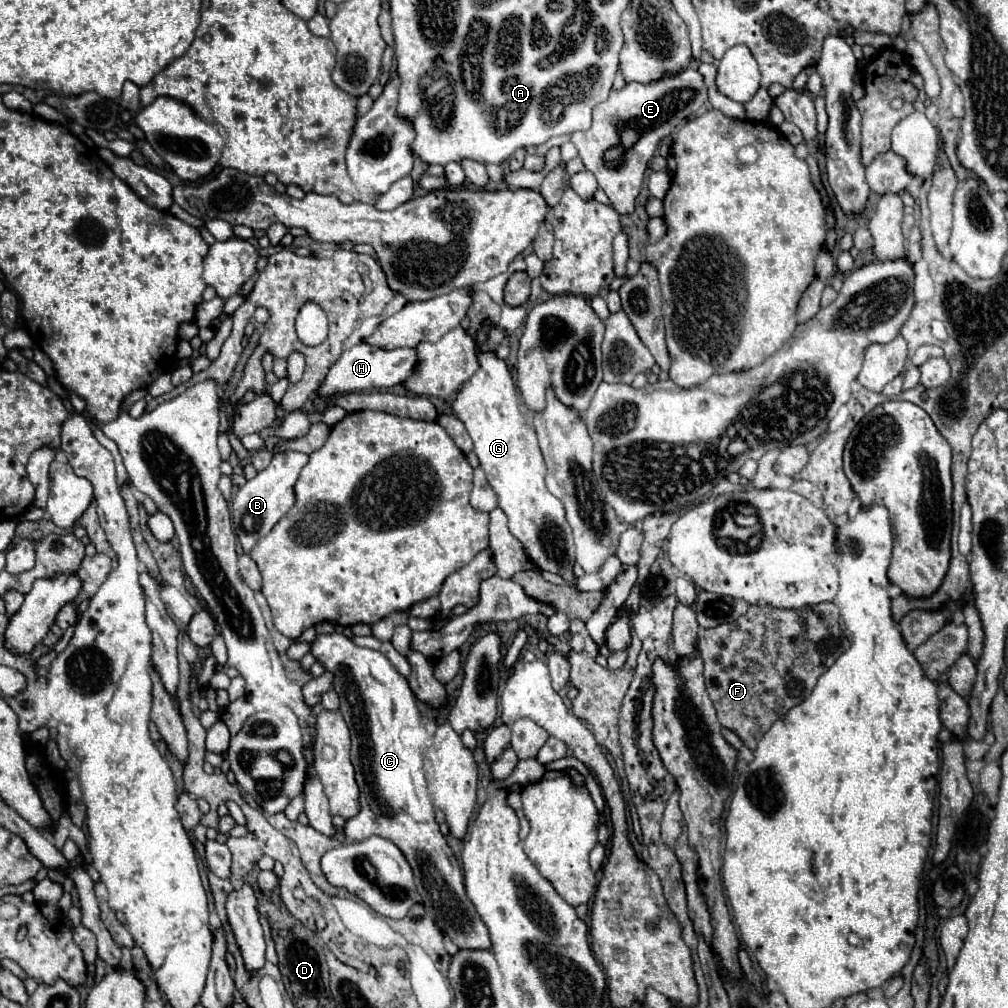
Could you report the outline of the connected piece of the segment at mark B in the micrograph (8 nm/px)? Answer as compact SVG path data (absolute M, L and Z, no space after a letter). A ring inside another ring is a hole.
M276 452L272 456L272 462L266 470L258 472L252 480L248 480L244 486L238 488L234 500L232 500L232 520L234 520L234 530L240 538L240 544L244 552L250 552L254 544L258 542L256 538L266 536L276 522L288 514L288 510L294 506L294 484L298 480L298 474L302 466L308 462L308 454L304 452Z

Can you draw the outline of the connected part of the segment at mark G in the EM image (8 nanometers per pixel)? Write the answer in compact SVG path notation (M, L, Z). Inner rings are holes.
M478 350L478 364L480 368L474 372L474 376L458 390L452 402L452 412L458 416L458 420L462 420L474 442L474 454L486 472L488 484L498 494L498 506L508 516L510 532L524 544L532 562L540 570L560 574L574 582L572 530L566 522L562 502L544 486L546 466L538 448L536 432L526 426L526 420L518 408L512 374L506 362L496 356L496 352Z

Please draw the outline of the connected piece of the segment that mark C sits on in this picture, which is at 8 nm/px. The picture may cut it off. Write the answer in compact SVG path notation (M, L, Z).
M338 632L316 634L310 652L326 672L334 674L340 712L352 734L352 764L360 786L362 810L346 822L346 836L350 840L382 836L394 842L414 870L422 906L432 914L434 924L450 936L460 950L490 950L492 946L486 924L478 918L474 904L466 896L462 868L434 820L422 750L406 748L400 740L404 728L422 726L422 716L406 678L398 674L382 652L356 646L350 638Z

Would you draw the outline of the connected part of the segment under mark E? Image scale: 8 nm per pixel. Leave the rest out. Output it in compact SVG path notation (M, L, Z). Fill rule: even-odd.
M686 68L672 78L662 78L652 84L630 82L618 92L612 90L608 100L594 108L590 130L570 134L586 170L596 176L598 186L606 192L618 214L634 212L648 160L654 156L660 140L668 136L678 122L694 114L706 100L708 88L704 76L694 68Z

